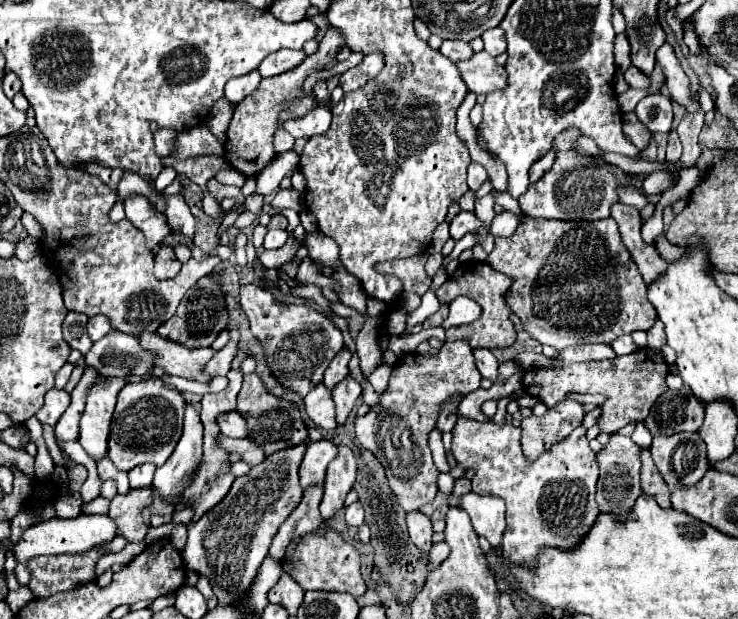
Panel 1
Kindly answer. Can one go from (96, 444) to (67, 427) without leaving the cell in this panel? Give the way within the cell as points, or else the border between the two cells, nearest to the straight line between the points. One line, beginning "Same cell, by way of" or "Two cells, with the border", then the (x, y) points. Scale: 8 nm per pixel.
Two cells, with the border (78, 441), (79, 423), (82, 414), (85, 410), (85, 403), (89, 392), (89, 387), (92, 387), (93, 381), (96, 378), (99, 378), (99, 376)

